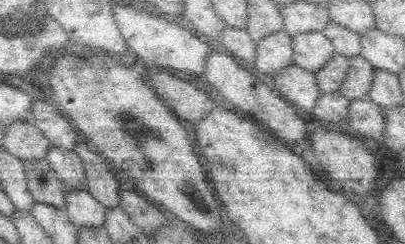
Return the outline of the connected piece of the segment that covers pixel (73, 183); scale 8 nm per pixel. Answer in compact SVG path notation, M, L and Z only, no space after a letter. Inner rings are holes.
M51 145L45 157L64 189L87 189L82 161L73 149Z

